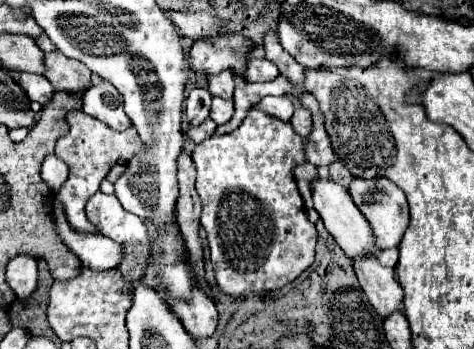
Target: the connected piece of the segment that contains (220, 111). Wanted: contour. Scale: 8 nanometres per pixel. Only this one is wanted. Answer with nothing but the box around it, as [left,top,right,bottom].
[211,97,233,125]

